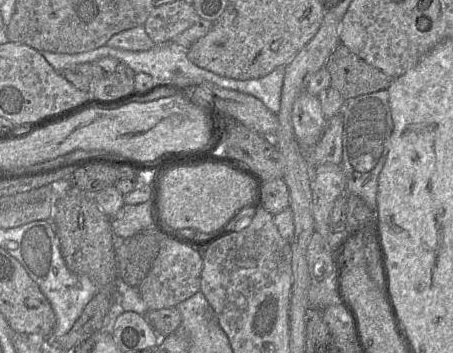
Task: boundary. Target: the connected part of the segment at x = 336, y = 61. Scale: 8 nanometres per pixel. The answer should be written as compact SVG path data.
M339 44L330 55L325 67L331 77L331 87L336 89L344 100L387 90L393 80L343 44Z

